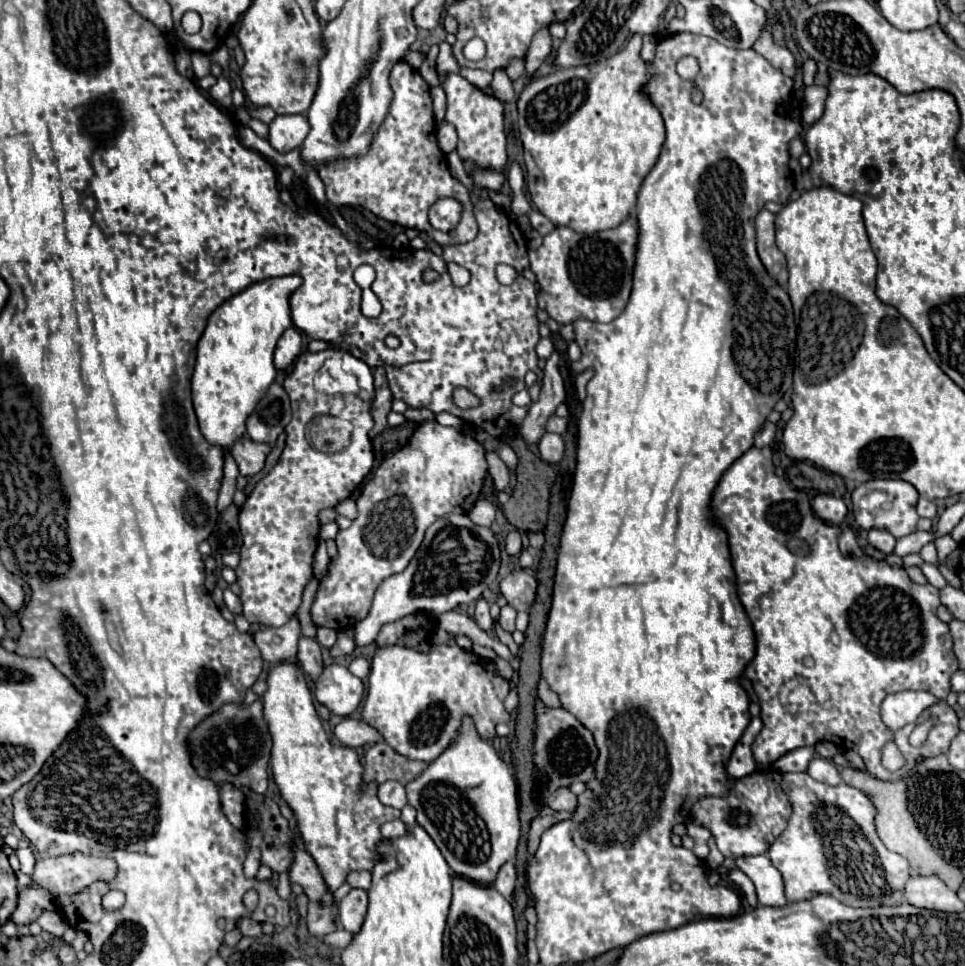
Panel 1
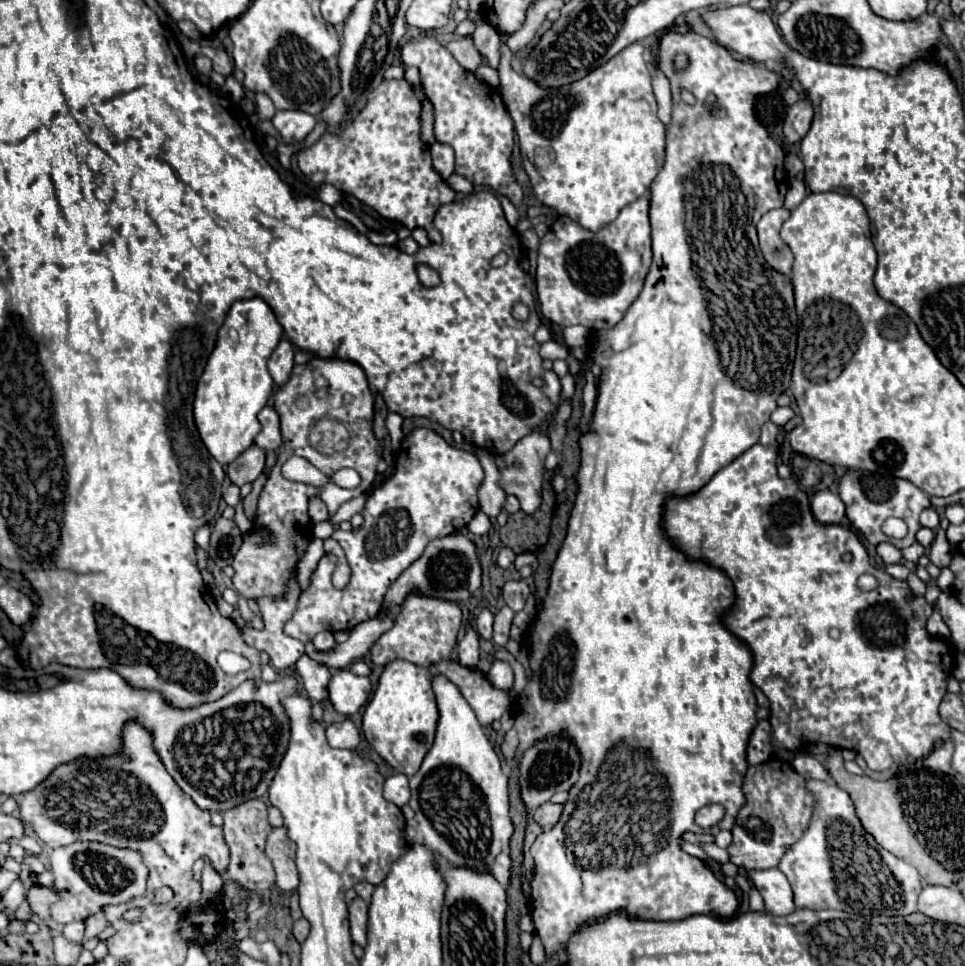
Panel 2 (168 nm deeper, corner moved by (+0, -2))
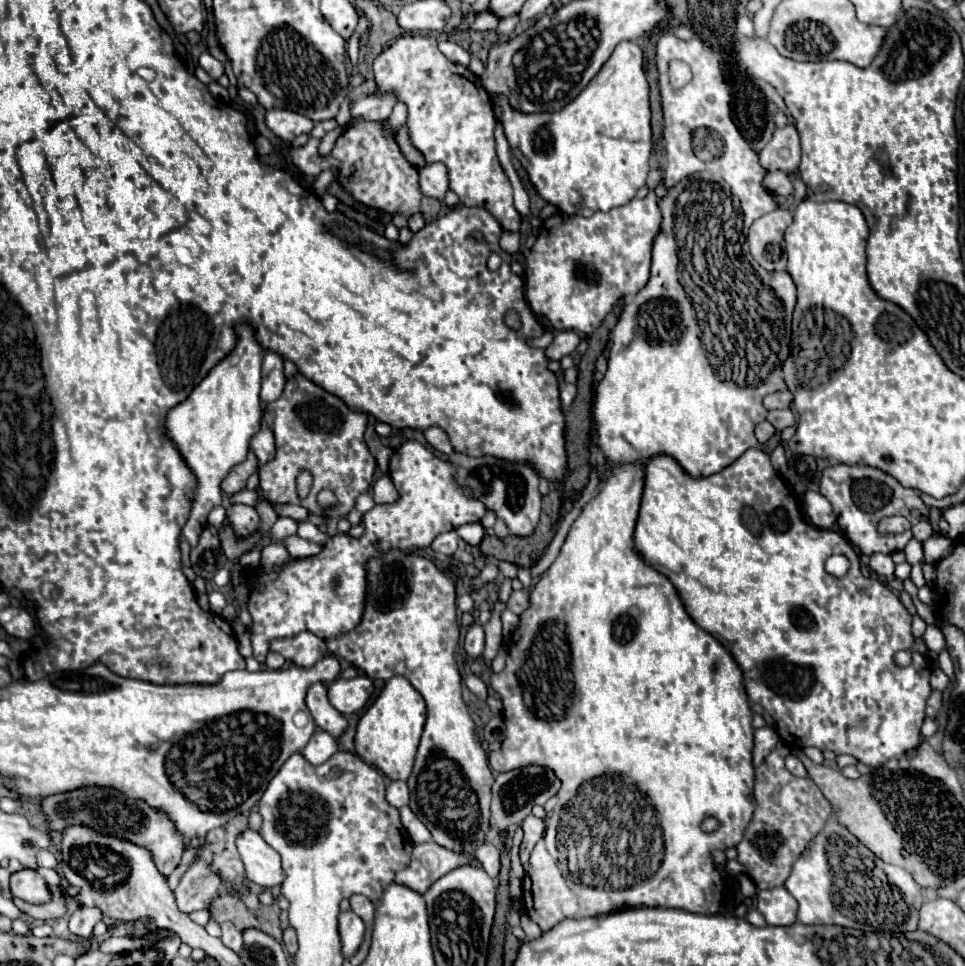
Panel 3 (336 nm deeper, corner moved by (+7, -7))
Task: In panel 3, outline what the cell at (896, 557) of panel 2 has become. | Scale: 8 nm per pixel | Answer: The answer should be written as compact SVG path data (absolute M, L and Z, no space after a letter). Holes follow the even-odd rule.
M873 554L869 566L871 566L871 570L875 570L877 574L887 576L887 578L893 576L893 572L895 572L895 564L889 554Z

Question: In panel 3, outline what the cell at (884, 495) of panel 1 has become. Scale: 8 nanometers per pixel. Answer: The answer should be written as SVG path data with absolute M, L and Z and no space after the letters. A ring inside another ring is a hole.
M835 464L823 470L821 476L821 492L827 496L827 500L833 506L833 512L837 516L837 524L845 532L845 536L861 548L863 554L871 556L875 552L881 554L893 554L897 550L903 550L907 542L913 538L911 530L905 530L901 534L881 534L877 530L877 524L887 516L903 516L909 522L917 522L915 516L911 516L911 510L919 510L921 518L927 518L929 508L919 498L917 490L903 488L893 476L887 476L885 472L879 472L871 466L845 466Z

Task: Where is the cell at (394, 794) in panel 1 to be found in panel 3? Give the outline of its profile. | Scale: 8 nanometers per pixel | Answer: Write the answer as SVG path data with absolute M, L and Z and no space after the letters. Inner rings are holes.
M391 782L387 786L387 792L385 792L385 798L391 806L395 808L401 808L407 804L409 800L409 790L407 790L407 784L405 782Z

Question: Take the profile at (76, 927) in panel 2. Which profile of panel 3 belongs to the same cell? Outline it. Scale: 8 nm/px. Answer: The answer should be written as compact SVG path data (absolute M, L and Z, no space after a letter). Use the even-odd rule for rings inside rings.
M77 908L69 920L69 930L73 936L89 938L93 932L93 926L101 920L101 912L97 908Z

